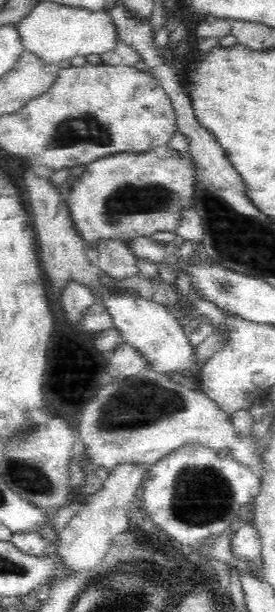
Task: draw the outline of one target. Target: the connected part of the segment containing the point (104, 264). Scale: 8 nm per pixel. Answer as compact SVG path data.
M100 239L96 243L99 261L96 266L112 279L128 279L139 275L137 257L128 245L119 239Z

